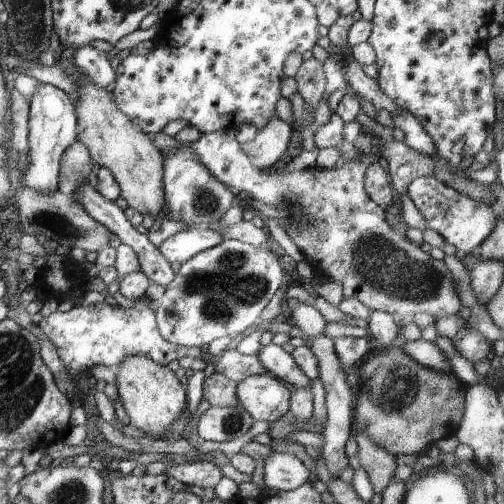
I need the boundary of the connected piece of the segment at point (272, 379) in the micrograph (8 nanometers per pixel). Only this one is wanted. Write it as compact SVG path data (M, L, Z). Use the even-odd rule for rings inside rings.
M270 373L252 375L237 383L237 399L255 421L264 420L271 425L289 411L291 388Z

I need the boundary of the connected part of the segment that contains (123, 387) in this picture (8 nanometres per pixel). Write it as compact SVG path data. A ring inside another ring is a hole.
M146 355L127 356L118 368L115 385L130 424L142 430L145 436L165 438L164 433L170 430L174 420L187 407L186 388L182 386L180 379L170 368L154 362Z

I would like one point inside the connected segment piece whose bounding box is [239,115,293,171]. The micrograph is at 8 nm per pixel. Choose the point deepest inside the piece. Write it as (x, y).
(270, 143)

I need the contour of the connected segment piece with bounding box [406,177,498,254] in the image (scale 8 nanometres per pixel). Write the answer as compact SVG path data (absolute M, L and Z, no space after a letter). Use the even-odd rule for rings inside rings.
M434 177L416 178L408 184L406 194L424 216L427 228L440 234L458 252L462 250L466 254L472 253L483 240L490 236L498 222L496 209L492 206L464 196Z

